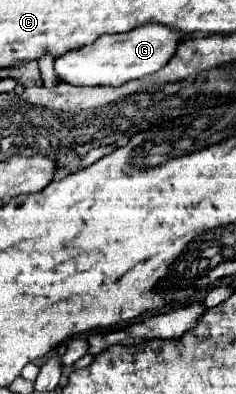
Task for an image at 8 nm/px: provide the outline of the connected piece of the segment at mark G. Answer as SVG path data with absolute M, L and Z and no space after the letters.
M141 25L127 33L101 35L93 45L69 51L55 59L55 75L71 85L121 85L159 71L175 53L183 35L163 25Z

